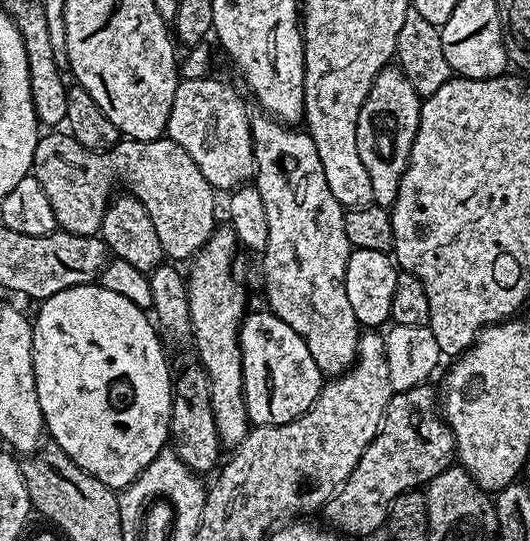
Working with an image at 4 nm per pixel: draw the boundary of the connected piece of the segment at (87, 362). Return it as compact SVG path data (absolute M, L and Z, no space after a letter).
M99 283L79 285L70 287L66 291L58 291L58 295L50 295L39 304L40 310L32 321L34 379L38 387L38 403L42 407L47 436L59 449L66 451L66 455L70 455L70 459L74 459L74 463L78 463L78 467L82 467L87 473L94 475L94 479L106 483L106 487L123 491L162 452L170 437L174 377L173 374L168 374L168 361L164 358L163 347L165 348L165 346L162 344L162 338L153 318L145 310L130 303L130 299L126 299L123 295L117 295L115 291L106 291Z

